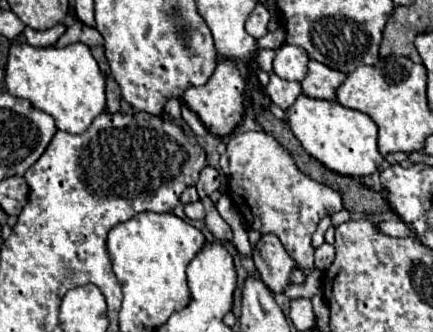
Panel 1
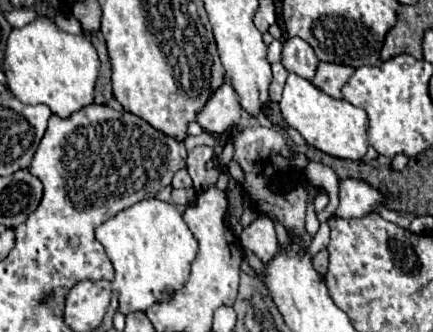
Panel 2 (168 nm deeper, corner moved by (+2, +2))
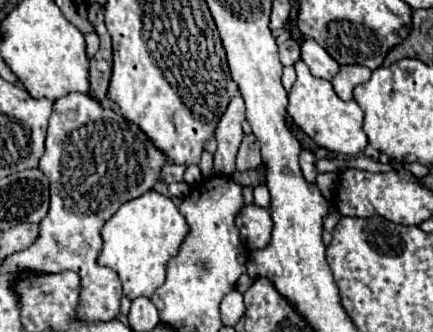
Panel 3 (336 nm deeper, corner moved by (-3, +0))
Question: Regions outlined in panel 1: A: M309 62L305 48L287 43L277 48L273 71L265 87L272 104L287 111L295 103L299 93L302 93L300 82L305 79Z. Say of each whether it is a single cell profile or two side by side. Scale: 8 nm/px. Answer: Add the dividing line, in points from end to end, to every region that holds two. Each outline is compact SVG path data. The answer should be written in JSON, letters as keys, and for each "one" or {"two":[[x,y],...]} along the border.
{"A":{"two":[[272,71],[284,79],[296,80],[299,83]]}}

